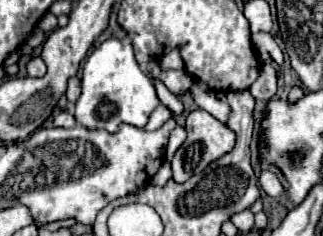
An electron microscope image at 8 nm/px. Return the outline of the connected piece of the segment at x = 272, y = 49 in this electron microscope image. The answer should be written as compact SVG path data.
M260 32L252 35L252 43L256 51L261 53L263 49L267 49L268 53L272 55L272 59L276 61L276 63L282 63L284 61L284 55L282 55L282 51L280 51L280 47L276 45L276 41L272 37L270 33Z

